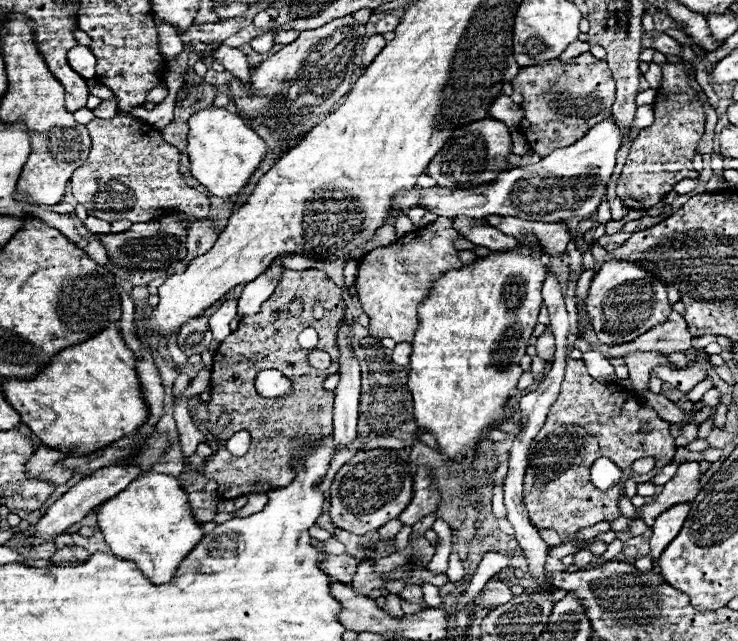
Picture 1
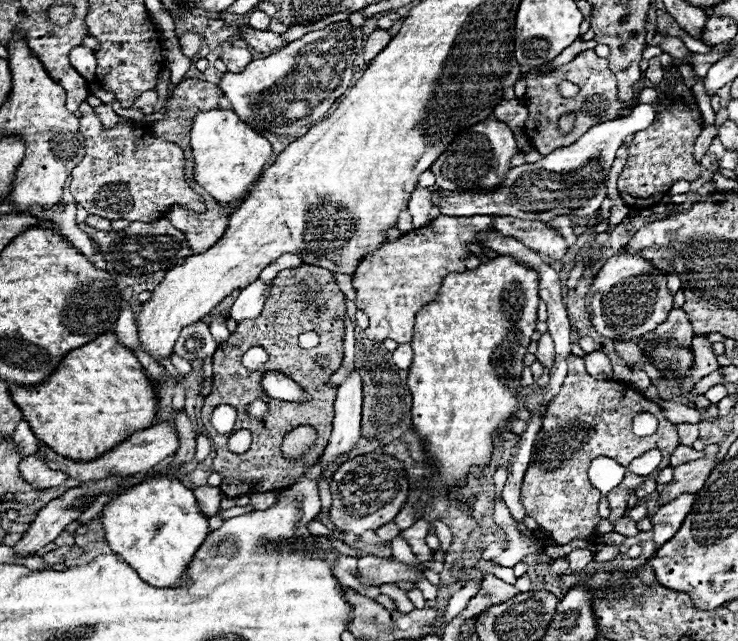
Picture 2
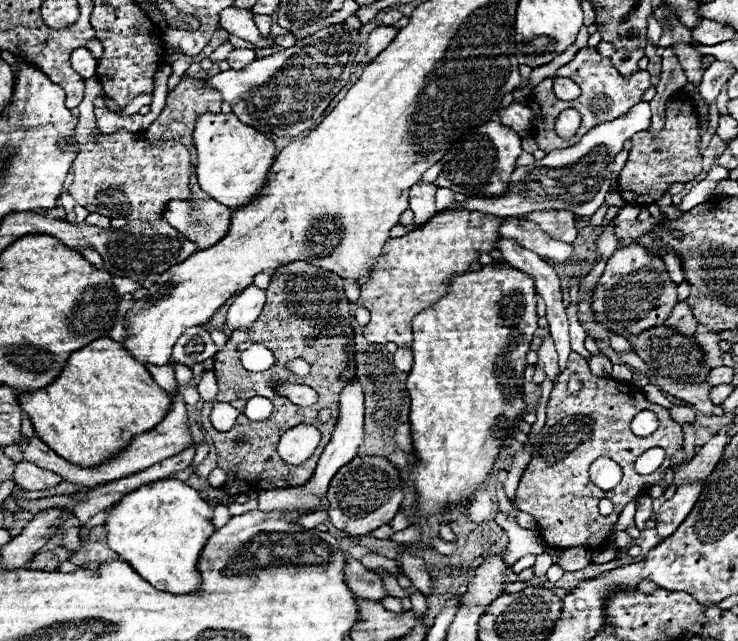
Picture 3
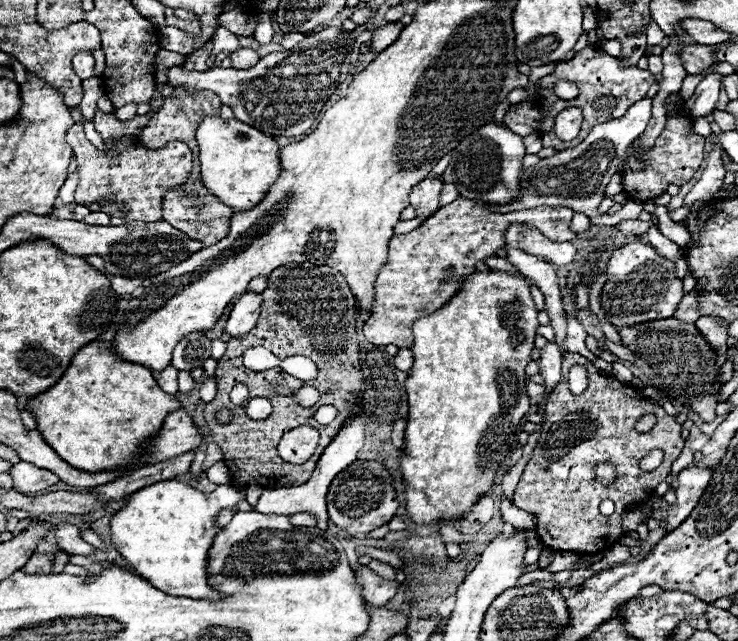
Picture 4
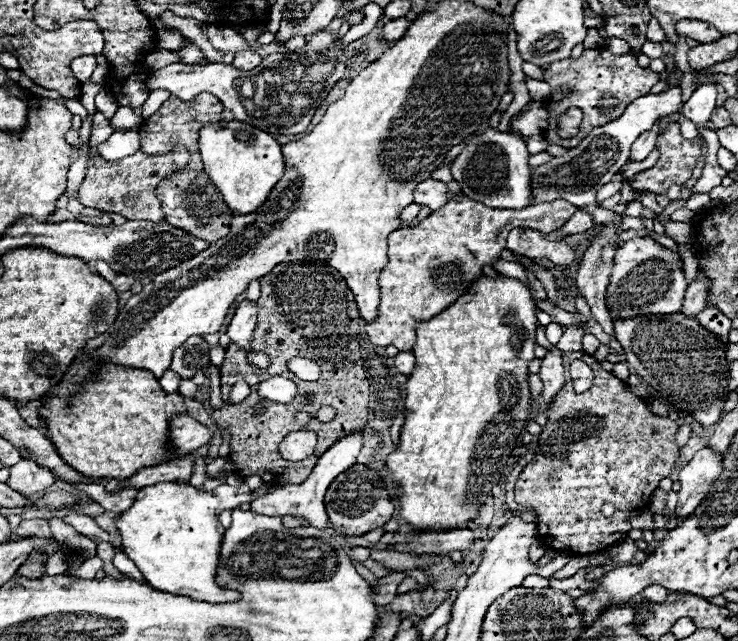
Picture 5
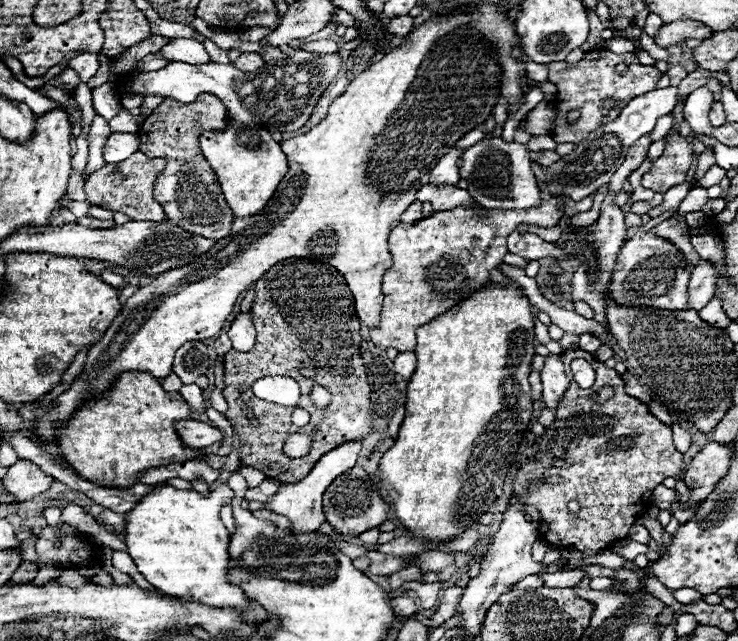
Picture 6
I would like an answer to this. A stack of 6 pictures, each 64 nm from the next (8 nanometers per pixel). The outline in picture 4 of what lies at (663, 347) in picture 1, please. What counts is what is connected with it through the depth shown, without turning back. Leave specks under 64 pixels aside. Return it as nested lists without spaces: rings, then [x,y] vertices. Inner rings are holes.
[[[694,288],[692,292],[688,292],[684,296],[684,300],[680,302],[680,308],[676,310],[676,316],[674,318],[680,318],[682,322],[696,322],[696,318],[700,316],[698,314],[698,298],[700,298],[700,292],[698,288]]]

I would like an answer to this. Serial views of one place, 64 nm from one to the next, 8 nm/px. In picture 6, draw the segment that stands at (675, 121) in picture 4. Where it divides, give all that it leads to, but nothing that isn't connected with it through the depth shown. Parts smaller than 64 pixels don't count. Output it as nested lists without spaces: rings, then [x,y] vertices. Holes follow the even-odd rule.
[[[674,134],[668,138],[664,154],[654,162],[654,168],[644,174],[642,186],[654,192],[666,192],[668,188],[686,180],[686,172],[692,162],[692,142]]]

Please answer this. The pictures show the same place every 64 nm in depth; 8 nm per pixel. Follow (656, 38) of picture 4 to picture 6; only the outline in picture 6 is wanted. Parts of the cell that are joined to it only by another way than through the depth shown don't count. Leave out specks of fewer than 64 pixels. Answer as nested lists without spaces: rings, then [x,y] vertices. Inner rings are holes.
[[[650,12],[646,18],[646,24],[644,24],[644,32],[646,32],[648,36],[654,36],[654,34],[660,30],[660,26],[663,26],[660,16]]]

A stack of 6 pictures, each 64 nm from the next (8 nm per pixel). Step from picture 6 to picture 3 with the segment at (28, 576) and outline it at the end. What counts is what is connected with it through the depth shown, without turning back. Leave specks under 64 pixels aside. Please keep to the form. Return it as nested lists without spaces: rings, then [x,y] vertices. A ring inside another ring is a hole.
[[[58,546],[56,550],[52,552],[44,552],[44,554],[36,554],[30,562],[28,562],[28,568],[30,570],[42,570],[42,572],[54,572],[58,568],[60,562],[68,560],[72,556],[70,550]]]

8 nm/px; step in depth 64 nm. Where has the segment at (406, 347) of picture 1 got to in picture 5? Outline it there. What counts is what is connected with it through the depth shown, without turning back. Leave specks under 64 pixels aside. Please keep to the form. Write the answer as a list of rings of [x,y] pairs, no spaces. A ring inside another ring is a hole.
[[[406,350],[406,352],[398,352],[398,356],[394,358],[394,362],[396,362],[396,368],[398,368],[398,372],[400,374],[412,374],[412,370],[414,370],[414,364],[416,364],[416,360],[414,360],[414,354],[410,352],[410,350]]]

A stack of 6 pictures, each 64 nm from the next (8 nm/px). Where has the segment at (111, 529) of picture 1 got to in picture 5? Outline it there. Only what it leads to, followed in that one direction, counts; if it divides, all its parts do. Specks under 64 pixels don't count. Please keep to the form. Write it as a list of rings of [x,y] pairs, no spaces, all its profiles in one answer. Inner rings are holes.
[[[160,482],[154,486],[144,486],[134,504],[118,516],[118,532],[122,542],[122,552],[138,566],[146,582],[168,594],[190,596],[192,600],[204,600],[210,604],[238,602],[240,592],[228,590],[216,584],[216,574],[220,566],[220,546],[225,528],[219,522],[219,514],[226,508],[234,508],[242,502],[252,502],[256,498],[272,492],[274,486],[262,484],[258,490],[250,492],[246,486],[232,488],[220,484],[212,492],[202,492],[190,484]]]

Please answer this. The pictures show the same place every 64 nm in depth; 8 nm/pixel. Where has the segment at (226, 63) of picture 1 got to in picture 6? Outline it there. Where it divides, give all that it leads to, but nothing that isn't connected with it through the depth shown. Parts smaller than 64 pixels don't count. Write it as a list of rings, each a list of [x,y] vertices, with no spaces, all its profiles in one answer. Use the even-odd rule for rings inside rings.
[[[244,52],[244,54],[234,62],[234,66],[236,66],[238,70],[242,70],[242,72],[254,72],[254,70],[258,70],[258,68],[264,66],[264,60],[262,60],[262,56],[260,56],[258,52]]]

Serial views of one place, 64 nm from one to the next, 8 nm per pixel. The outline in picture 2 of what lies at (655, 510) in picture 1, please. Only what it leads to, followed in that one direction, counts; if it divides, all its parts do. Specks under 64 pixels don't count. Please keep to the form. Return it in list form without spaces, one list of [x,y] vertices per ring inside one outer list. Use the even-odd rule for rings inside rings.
[[[708,444],[704,448],[704,456],[686,464],[680,464],[674,468],[674,480],[668,482],[658,498],[658,504],[666,504],[668,500],[674,500],[680,492],[698,492],[706,478],[710,476],[710,470],[716,464],[716,454],[720,450],[720,444]]]

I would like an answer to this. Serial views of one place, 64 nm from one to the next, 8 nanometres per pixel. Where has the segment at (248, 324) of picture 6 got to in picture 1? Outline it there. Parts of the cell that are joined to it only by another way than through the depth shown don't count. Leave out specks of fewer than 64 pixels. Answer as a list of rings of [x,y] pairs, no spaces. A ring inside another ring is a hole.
[[[278,256],[274,260],[274,266],[270,266],[268,272],[264,272],[262,276],[258,276],[256,280],[248,282],[238,298],[238,306],[236,306],[236,318],[246,318],[246,316],[254,316],[256,312],[260,312],[260,306],[264,304],[264,300],[268,300],[268,296],[272,296],[284,268],[278,266],[282,256]]]

